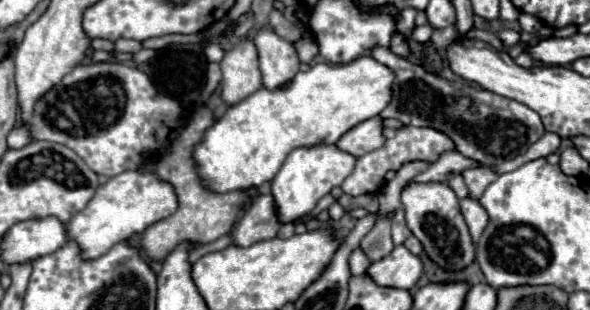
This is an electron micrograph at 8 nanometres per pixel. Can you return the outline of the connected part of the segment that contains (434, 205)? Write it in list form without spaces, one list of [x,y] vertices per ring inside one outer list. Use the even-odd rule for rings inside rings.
[[[410,184],[402,190],[402,204],[406,210],[406,222],[412,234],[422,242],[424,252],[446,272],[460,272],[474,262],[476,248],[470,238],[468,226],[460,216],[458,198],[448,184]]]

